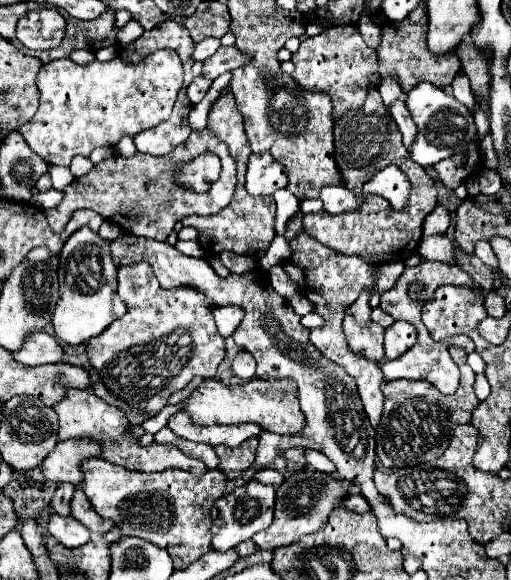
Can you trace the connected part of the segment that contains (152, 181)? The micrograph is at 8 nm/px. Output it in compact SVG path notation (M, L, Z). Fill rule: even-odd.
M209 128L191 130L191 136L167 156L157 158L137 152L125 158L115 154L113 158L95 164L89 174L75 178L69 186L65 186L63 200L55 208L43 210L43 214L47 216L47 222L55 234L61 234L65 230L65 224L69 222L75 210L93 210L105 220L119 224L121 230L129 234L165 242L169 232L173 232L175 222L181 220L183 216L209 216L225 208L225 204L235 194L235 184L237 184L235 168L237 164L231 158L227 144L223 144L223 140L215 136L215 132L209 132ZM203 152L215 152L223 164L221 174L217 182L211 186L211 190L205 194L195 194L189 190L173 190L173 166L179 162L193 160Z

